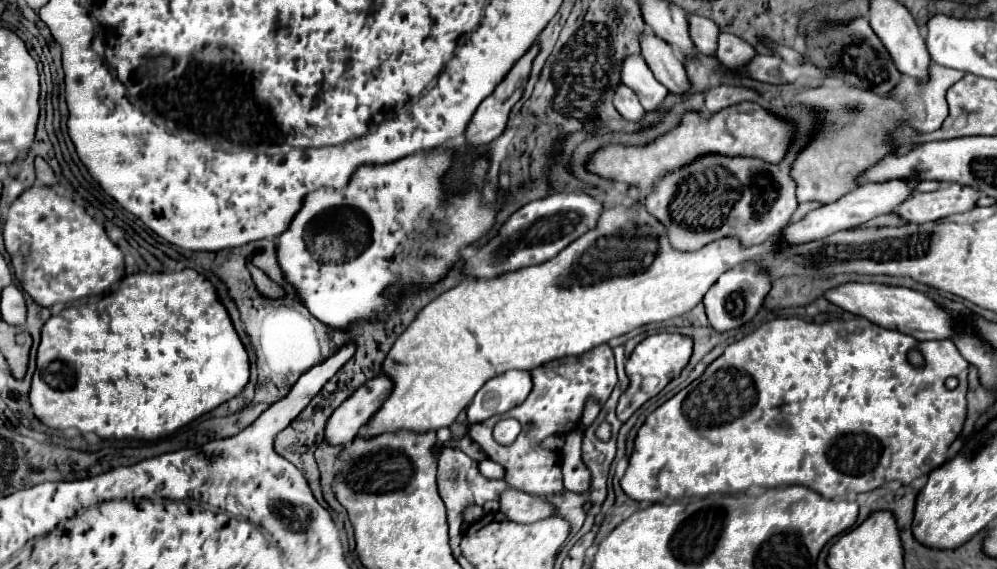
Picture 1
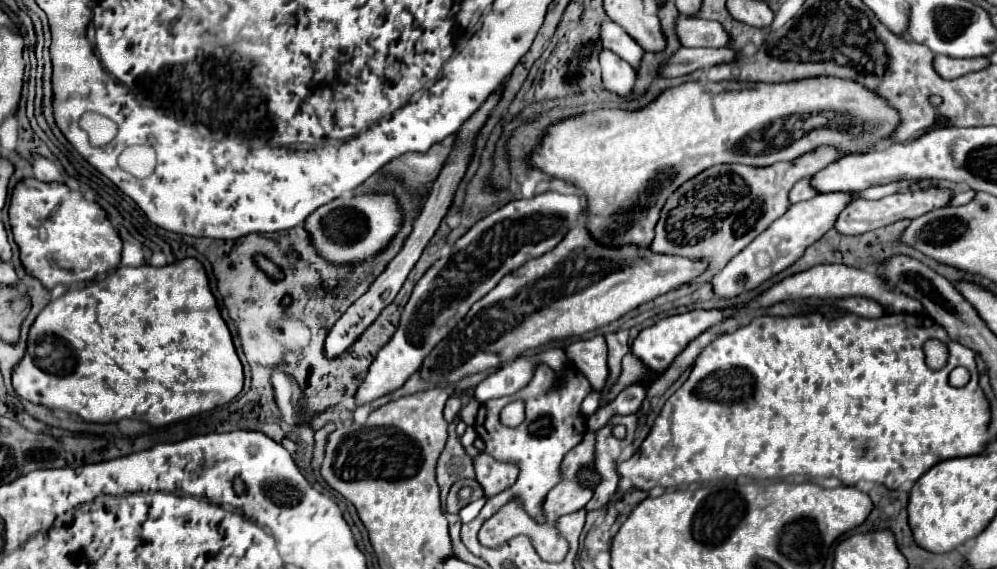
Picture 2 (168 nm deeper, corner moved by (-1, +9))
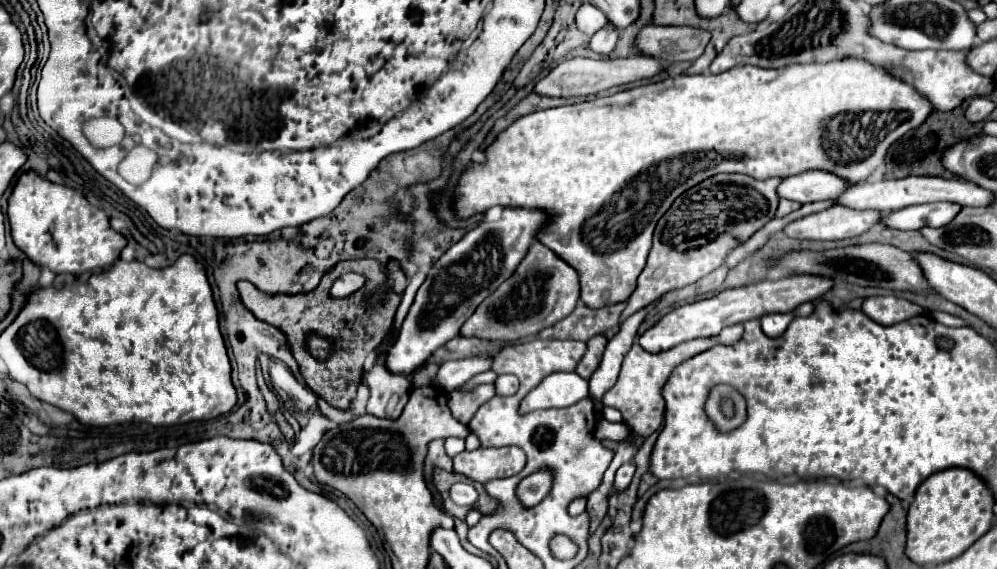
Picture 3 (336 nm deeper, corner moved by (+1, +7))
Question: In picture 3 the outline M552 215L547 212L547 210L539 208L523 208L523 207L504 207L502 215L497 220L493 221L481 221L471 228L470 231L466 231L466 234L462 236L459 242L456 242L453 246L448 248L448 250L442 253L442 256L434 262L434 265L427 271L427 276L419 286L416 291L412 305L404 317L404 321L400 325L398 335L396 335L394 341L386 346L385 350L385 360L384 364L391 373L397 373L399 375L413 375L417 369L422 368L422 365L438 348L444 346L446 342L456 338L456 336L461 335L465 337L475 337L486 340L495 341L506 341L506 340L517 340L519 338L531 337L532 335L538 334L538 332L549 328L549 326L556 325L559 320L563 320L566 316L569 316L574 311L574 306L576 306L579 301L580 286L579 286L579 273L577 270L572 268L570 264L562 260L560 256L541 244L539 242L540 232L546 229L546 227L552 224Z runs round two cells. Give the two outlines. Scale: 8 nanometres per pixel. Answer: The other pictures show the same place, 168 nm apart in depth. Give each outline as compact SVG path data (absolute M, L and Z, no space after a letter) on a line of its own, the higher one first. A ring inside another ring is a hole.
M504 207L502 215L497 220L481 221L466 231L459 242L456 242L442 256L434 262L427 271L427 276L416 291L412 305L400 325L398 335L394 341L386 346L384 364L391 373L399 375L413 375L438 348L446 342L460 335L460 329L468 317L474 313L480 303L492 292L495 292L502 283L512 276L516 267L528 254L532 244L539 241L540 232L552 224L552 215L547 210L539 208Z
M537 241L512 276L475 308L462 325L460 335L491 341L531 337L569 316L579 301L580 292L578 271Z

